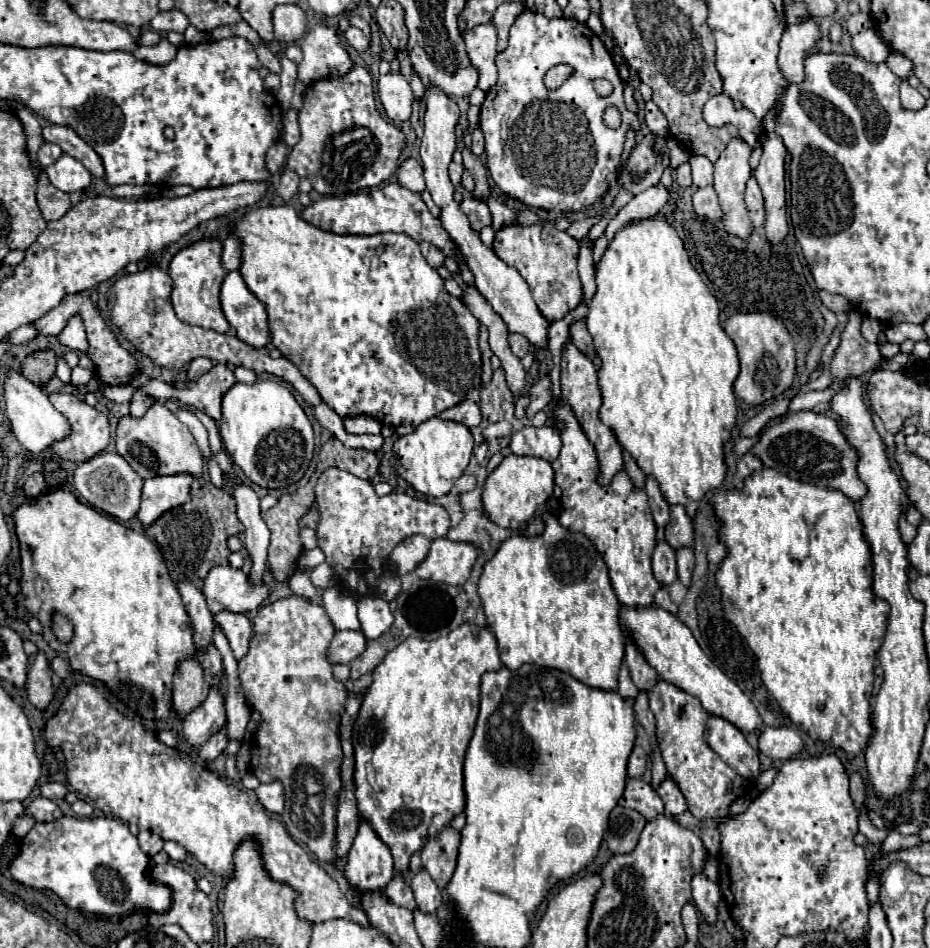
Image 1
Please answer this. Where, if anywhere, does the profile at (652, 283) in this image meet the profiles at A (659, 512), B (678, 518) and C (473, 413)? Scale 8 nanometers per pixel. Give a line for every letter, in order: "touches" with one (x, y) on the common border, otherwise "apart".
A: touches (659, 489)
B: touches (684, 509)
C: apart

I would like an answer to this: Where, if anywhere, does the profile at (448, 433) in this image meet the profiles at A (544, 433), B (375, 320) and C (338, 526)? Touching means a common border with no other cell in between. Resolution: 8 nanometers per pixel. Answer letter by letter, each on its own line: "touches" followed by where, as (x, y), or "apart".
A: apart
B: touches (427, 418)
C: touches (421, 496)

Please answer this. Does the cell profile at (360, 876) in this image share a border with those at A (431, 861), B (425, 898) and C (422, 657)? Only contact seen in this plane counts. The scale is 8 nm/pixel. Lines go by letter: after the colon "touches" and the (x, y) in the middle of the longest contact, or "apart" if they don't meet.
A: apart
B: apart
C: touches (381, 842)

